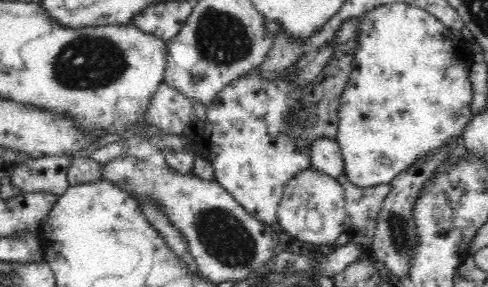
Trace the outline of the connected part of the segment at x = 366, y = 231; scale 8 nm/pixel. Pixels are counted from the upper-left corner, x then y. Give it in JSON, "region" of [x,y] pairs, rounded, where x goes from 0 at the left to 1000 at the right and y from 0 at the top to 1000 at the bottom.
{"region":[[[707,603],[695,610],[686,627],[701,645],[707,676],[709,760],[703,780],[705,812],[709,812],[717,843],[734,850],[738,861],[746,864],[746,871],[754,875],[770,812],[773,756],[803,652],[799,641],[734,652],[713,631]]]}

